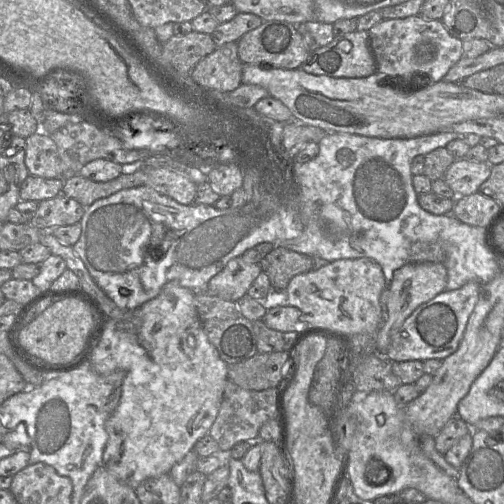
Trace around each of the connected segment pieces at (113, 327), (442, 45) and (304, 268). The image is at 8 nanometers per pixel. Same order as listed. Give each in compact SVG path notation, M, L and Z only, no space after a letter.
M168 282L155 298L129 310L122 318L110 318L89 361L102 375L116 370L126 372L119 403L105 423L108 440L102 465L134 489L146 479L169 473L196 442L209 433L220 408L228 379L228 364L209 341L199 320L194 297L192 290L177 282Z
M420 15L400 19L383 19L368 31L377 71L392 84L438 82L462 57L463 41L453 37L441 20L427 20Z
M274 247L260 262L261 269L276 290L285 290L290 280L312 270L312 257L284 247Z

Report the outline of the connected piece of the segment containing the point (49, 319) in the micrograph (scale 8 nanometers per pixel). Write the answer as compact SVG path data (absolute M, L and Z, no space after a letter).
M65 298L41 311L19 334L21 345L51 363L65 363L78 356L97 329L96 312L89 301Z

